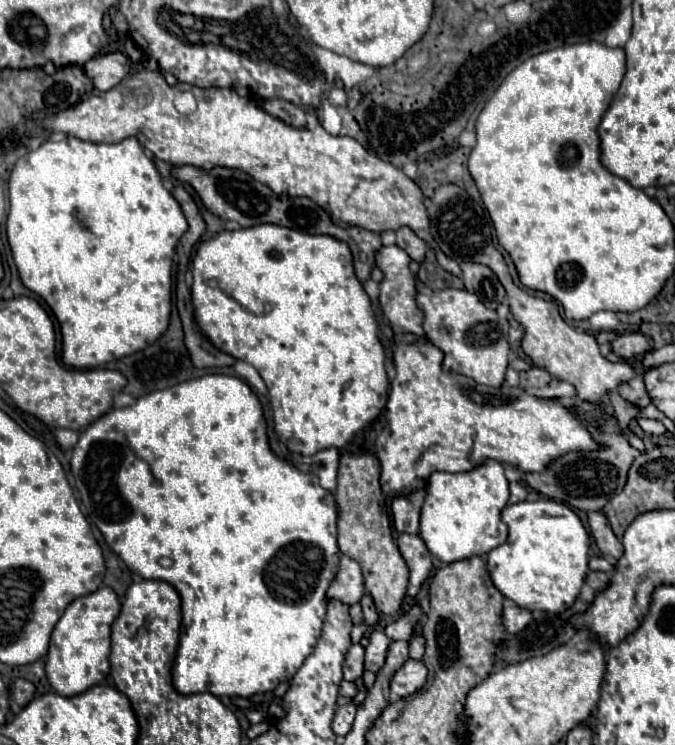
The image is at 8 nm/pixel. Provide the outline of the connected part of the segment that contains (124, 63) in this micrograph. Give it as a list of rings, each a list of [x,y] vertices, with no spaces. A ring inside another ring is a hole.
[[[112,51],[112,53],[96,55],[90,61],[86,61],[84,71],[92,79],[96,89],[108,91],[126,77],[126,73],[130,71],[130,61],[124,53]]]

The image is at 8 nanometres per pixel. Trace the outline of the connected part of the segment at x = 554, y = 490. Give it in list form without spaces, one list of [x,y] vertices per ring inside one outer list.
[[[598,431],[594,433],[594,441],[598,441],[598,449],[590,449],[586,453],[564,453],[562,457],[556,457],[542,469],[542,473],[524,473],[524,481],[536,489],[538,493],[566,503],[580,511],[600,511],[608,499],[624,489],[628,469],[632,461],[640,455],[638,449],[634,449],[626,437],[618,433]]]

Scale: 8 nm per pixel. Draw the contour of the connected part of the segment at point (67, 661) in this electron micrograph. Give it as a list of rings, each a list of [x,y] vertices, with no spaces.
[[[110,587],[74,599],[52,631],[50,649],[46,655],[46,677],[50,685],[64,697],[78,695],[92,685],[98,685],[110,671],[110,634],[112,621],[120,613],[120,601]]]

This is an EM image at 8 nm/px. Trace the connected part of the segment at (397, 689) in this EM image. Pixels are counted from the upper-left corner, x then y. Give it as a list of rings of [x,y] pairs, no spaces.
[[[408,659],[406,665],[402,665],[402,669],[398,669],[398,673],[394,673],[394,677],[390,679],[390,699],[396,701],[418,691],[426,683],[426,675],[428,671],[422,661]]]

